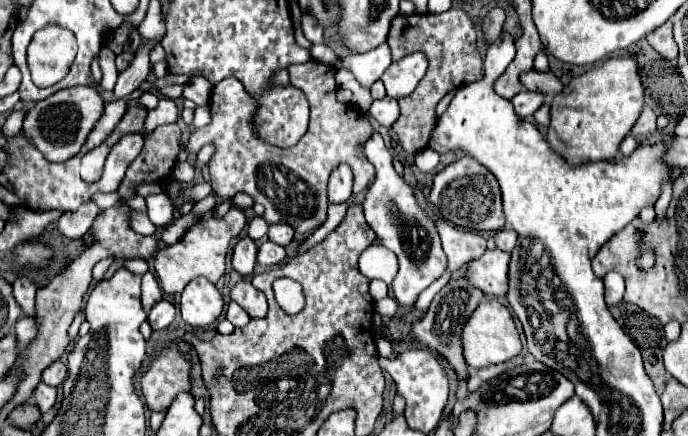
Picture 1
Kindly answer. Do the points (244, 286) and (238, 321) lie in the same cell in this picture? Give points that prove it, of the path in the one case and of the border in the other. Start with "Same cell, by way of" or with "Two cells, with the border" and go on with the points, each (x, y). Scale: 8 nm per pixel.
Two cells, with the border (232, 301), (239, 304), (252, 319)

